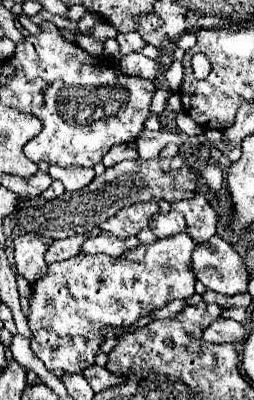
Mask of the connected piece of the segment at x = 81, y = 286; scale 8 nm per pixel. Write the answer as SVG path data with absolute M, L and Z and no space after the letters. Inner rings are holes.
M178 233L170 239L158 239L152 245L140 245L118 259L110 255L76 255L74 259L52 263L46 275L34 283L32 295L28 299L32 301L28 327L32 331L34 355L56 377L62 377L62 373L80 373L82 369L94 365L94 355L98 353L98 347L104 343L104 337L100 335L102 327L134 325L140 317L148 315L150 311L166 307L174 299L188 299L194 295L196 279L192 273L190 255L194 247L200 245L202 243L194 243L190 235Z

